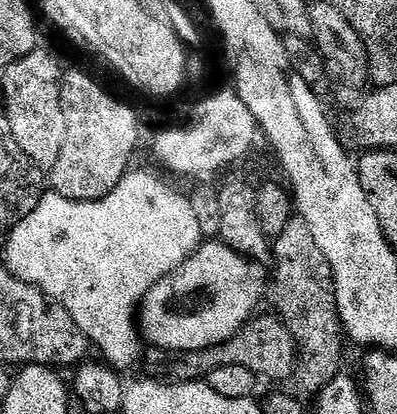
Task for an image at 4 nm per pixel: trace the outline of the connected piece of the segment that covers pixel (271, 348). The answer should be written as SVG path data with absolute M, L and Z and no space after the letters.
M254 315L234 336L227 338L227 342L219 342L203 350L168 352L165 348L150 347L143 356L144 375L171 384L195 384L204 381L205 376L211 374L211 370L219 370L219 366L244 366L262 381L288 381L297 366L297 344L291 338L287 326L283 326L283 322L276 315L261 315Z

